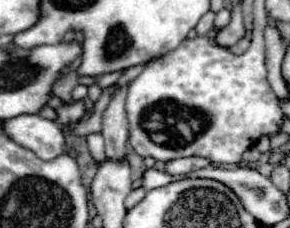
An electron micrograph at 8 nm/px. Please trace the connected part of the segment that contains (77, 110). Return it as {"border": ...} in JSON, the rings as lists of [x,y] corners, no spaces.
{"border":[[[80,102],[71,105],[65,105],[55,110],[58,114],[55,122],[60,127],[79,121],[86,113],[84,104]]]}

